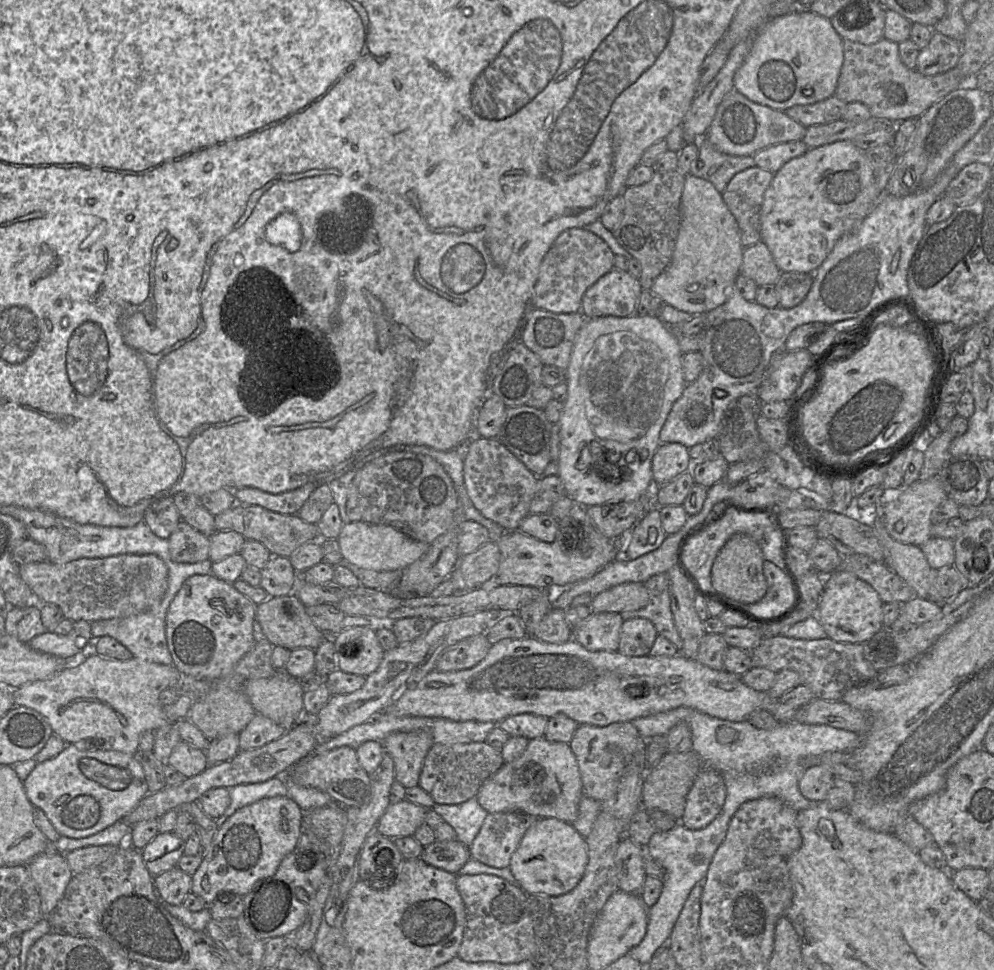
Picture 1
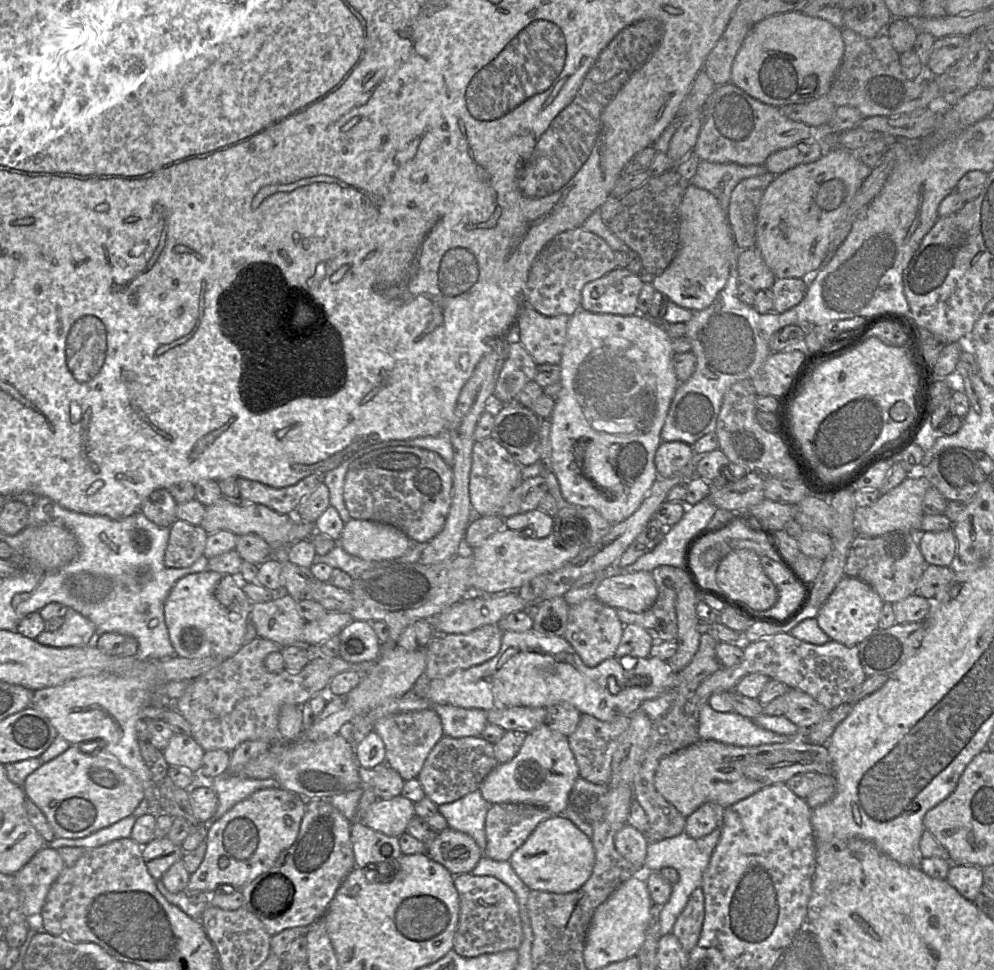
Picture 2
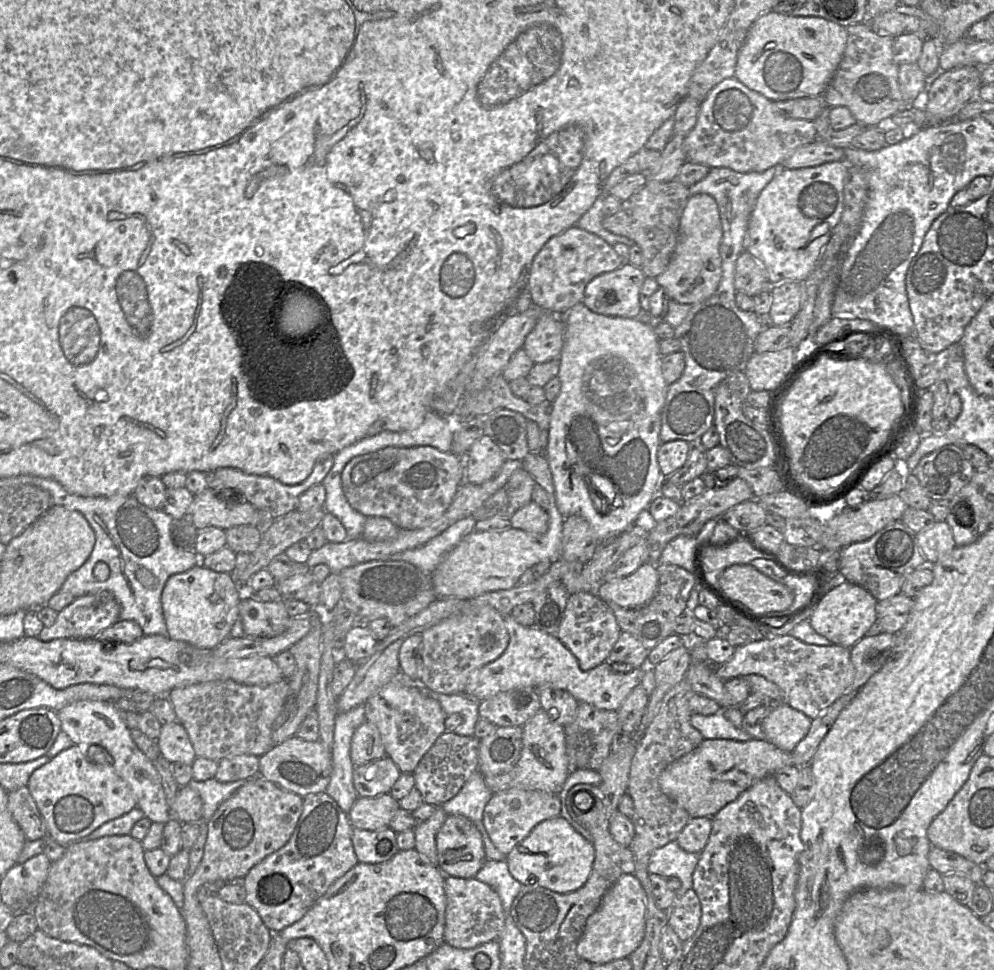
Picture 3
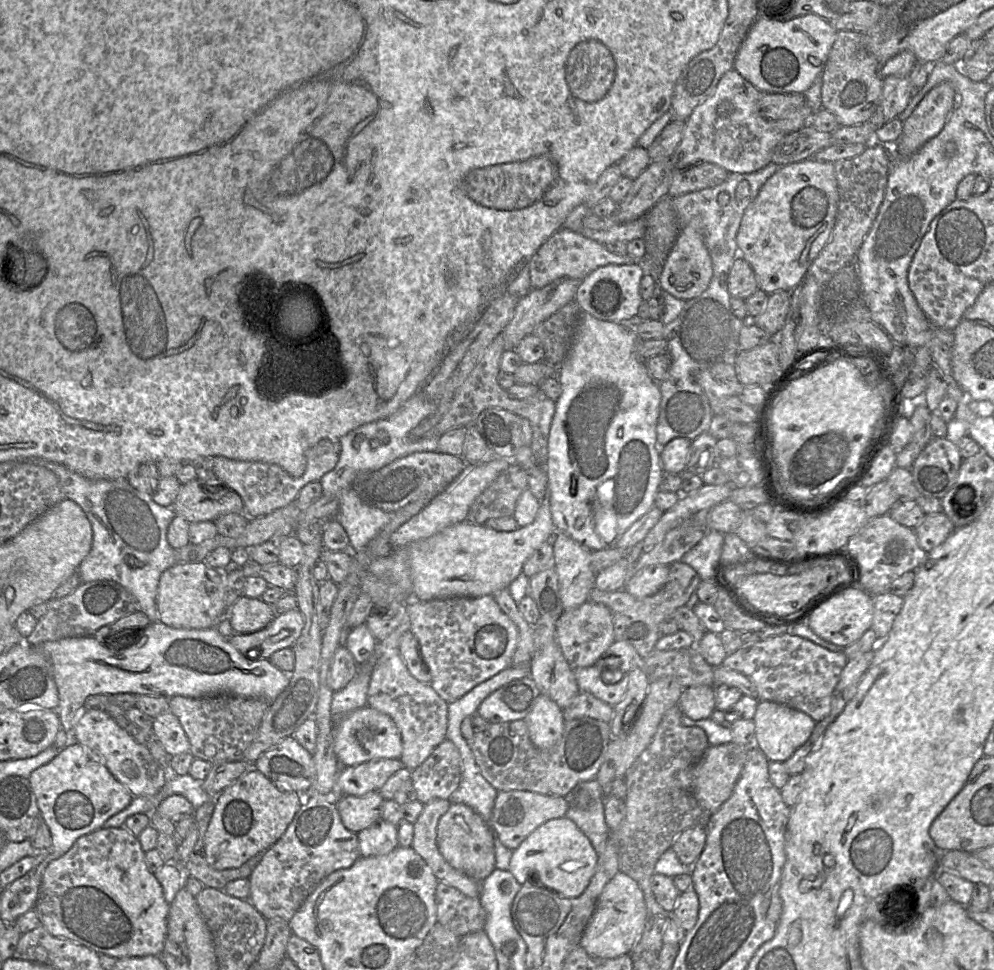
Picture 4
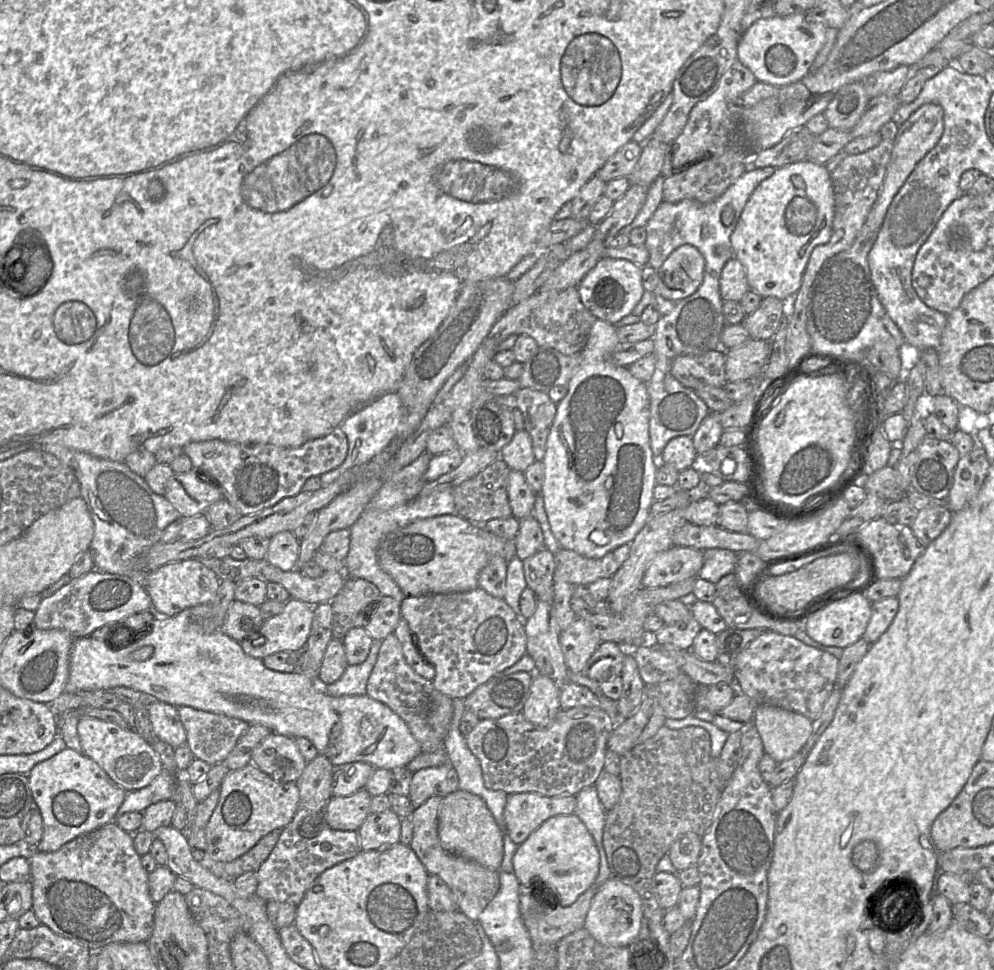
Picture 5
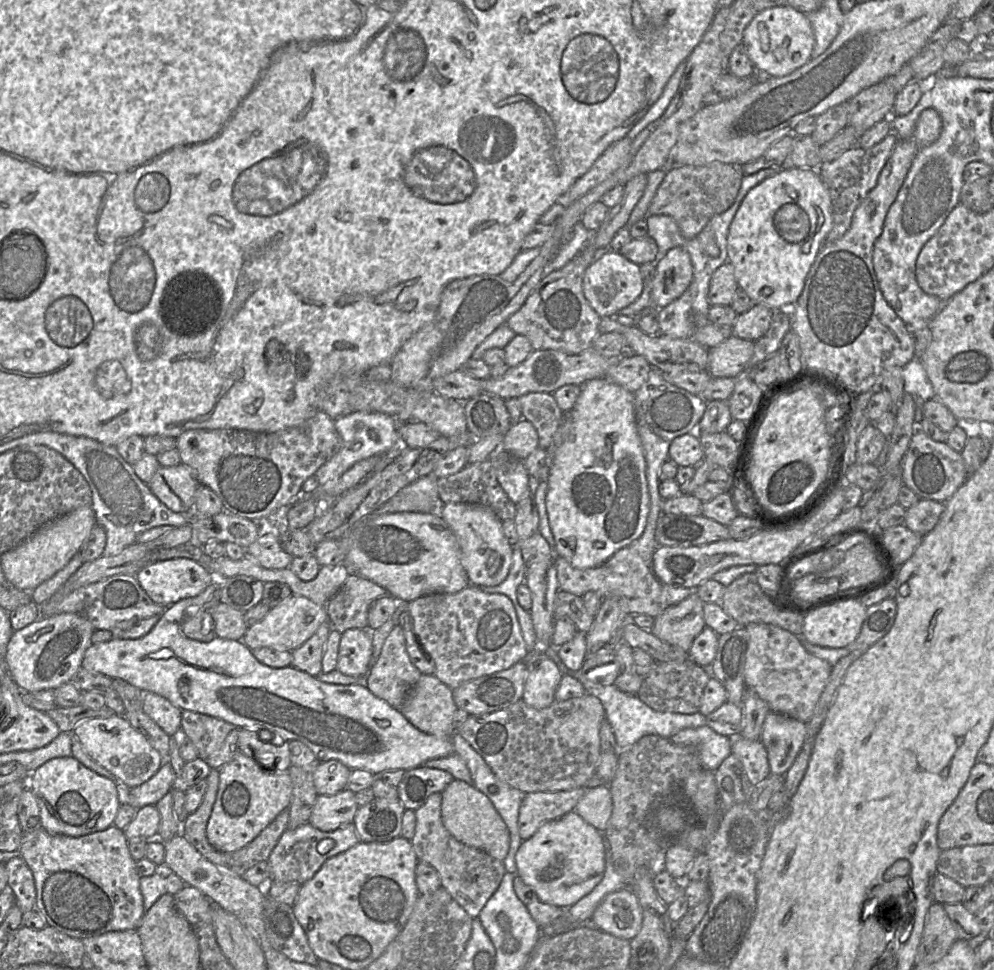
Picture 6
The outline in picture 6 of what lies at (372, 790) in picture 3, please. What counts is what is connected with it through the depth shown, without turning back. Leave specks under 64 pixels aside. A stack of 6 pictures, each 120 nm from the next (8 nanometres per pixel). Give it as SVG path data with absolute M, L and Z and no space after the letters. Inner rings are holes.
M337 760L317 762L313 767L313 781L319 795L332 796L346 789L350 768Z

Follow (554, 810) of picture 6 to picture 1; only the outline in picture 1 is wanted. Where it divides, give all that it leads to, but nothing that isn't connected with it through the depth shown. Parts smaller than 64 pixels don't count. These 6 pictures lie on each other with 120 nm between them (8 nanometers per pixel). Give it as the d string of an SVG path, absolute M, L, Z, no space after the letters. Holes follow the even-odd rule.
M519 811L488 813L469 847L471 858L494 868L509 867L512 854L537 820Z

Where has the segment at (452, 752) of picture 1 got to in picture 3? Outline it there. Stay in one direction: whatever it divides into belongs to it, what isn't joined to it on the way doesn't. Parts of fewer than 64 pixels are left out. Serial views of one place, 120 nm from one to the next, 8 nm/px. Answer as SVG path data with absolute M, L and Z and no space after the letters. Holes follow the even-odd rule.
M446 731L424 755L413 772L415 788L423 797L424 803L441 806L454 798L466 781L479 771L478 745L480 739L473 736L459 736Z

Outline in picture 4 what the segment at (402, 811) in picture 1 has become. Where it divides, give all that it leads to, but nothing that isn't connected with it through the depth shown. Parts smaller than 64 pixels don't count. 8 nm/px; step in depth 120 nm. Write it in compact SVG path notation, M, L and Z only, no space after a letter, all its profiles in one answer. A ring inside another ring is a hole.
M378 791L362 796L343 795L334 798L344 826L355 833L369 828L381 819L384 798Z

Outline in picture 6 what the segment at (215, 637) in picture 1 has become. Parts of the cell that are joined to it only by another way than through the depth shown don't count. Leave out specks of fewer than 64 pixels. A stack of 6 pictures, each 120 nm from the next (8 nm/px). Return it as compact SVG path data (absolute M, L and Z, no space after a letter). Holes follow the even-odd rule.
M184 557L149 563L142 567L135 575L151 600L166 608L182 599L200 594L216 580L213 574L203 565Z

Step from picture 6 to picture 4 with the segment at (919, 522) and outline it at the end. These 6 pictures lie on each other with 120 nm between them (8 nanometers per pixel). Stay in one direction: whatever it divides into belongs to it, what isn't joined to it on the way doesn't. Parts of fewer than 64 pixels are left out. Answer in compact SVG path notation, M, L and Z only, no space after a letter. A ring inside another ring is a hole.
M941 511L926 514L924 520L916 528L917 543L925 552L940 545L955 529L950 519Z

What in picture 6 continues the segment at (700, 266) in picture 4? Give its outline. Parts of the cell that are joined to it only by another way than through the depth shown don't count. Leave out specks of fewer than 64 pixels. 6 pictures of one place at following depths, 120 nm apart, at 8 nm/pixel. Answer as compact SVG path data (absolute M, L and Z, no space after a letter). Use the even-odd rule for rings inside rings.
M674 247L656 262L651 304L663 308L679 298L693 278L690 255L683 247Z

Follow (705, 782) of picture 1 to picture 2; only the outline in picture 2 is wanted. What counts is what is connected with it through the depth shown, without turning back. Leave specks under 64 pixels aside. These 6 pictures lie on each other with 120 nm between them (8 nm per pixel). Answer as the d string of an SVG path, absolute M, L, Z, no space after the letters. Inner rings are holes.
M707 802L686 817L684 831L693 839L710 834L718 825L723 824L724 808L717 803Z

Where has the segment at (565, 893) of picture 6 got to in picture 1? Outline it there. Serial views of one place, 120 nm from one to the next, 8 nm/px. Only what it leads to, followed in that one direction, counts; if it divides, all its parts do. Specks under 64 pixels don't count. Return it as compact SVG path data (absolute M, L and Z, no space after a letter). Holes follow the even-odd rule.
M556 818L538 819L525 833L511 856L509 868L518 885L528 894L559 896L574 889L588 862L586 839L571 823Z

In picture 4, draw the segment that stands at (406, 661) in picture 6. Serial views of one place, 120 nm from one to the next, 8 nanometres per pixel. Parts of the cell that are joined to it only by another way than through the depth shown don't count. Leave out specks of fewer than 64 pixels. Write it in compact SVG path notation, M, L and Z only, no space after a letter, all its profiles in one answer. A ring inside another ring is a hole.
M398 649L386 651L373 660L367 705L389 715L398 727L403 744L399 758L403 767L414 770L446 739L448 703L432 688L414 678L407 669Z

